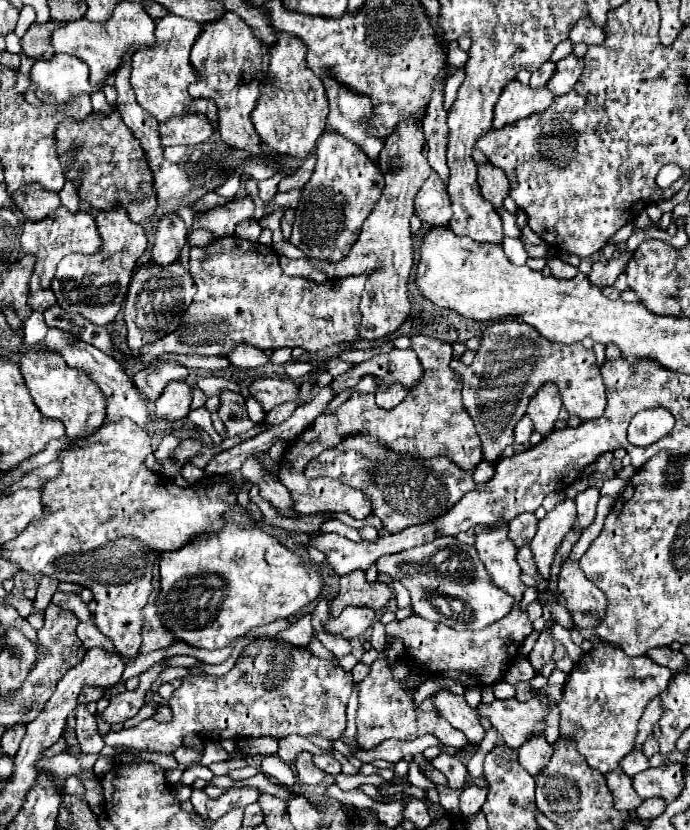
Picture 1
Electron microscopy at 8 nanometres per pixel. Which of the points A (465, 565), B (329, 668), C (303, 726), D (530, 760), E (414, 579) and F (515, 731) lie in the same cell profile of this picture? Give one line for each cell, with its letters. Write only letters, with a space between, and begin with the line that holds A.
A E
B C
D
F

